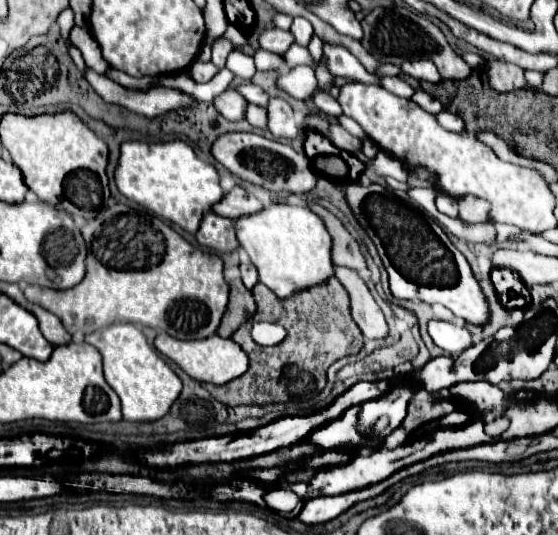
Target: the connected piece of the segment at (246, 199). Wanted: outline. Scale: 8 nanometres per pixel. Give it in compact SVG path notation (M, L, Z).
M235 187L231 189L219 203L213 205L213 211L221 217L229 217L229 219L237 219L243 215L251 215L263 209L263 203L253 197L251 193L247 193L243 187Z

